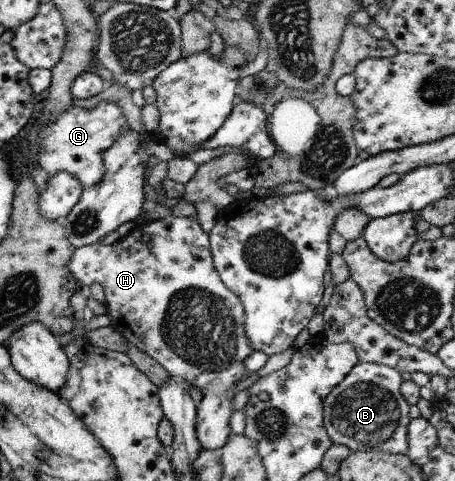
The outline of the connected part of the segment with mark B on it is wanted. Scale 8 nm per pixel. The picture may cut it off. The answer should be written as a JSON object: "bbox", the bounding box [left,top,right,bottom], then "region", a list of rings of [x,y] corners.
{"bbox":[324,362,409,455],"region":[[[359,362],[324,399],[324,426],[334,444],[345,444],[351,452],[385,450],[405,455],[408,450],[409,403],[401,395],[401,372],[373,362]]]}

